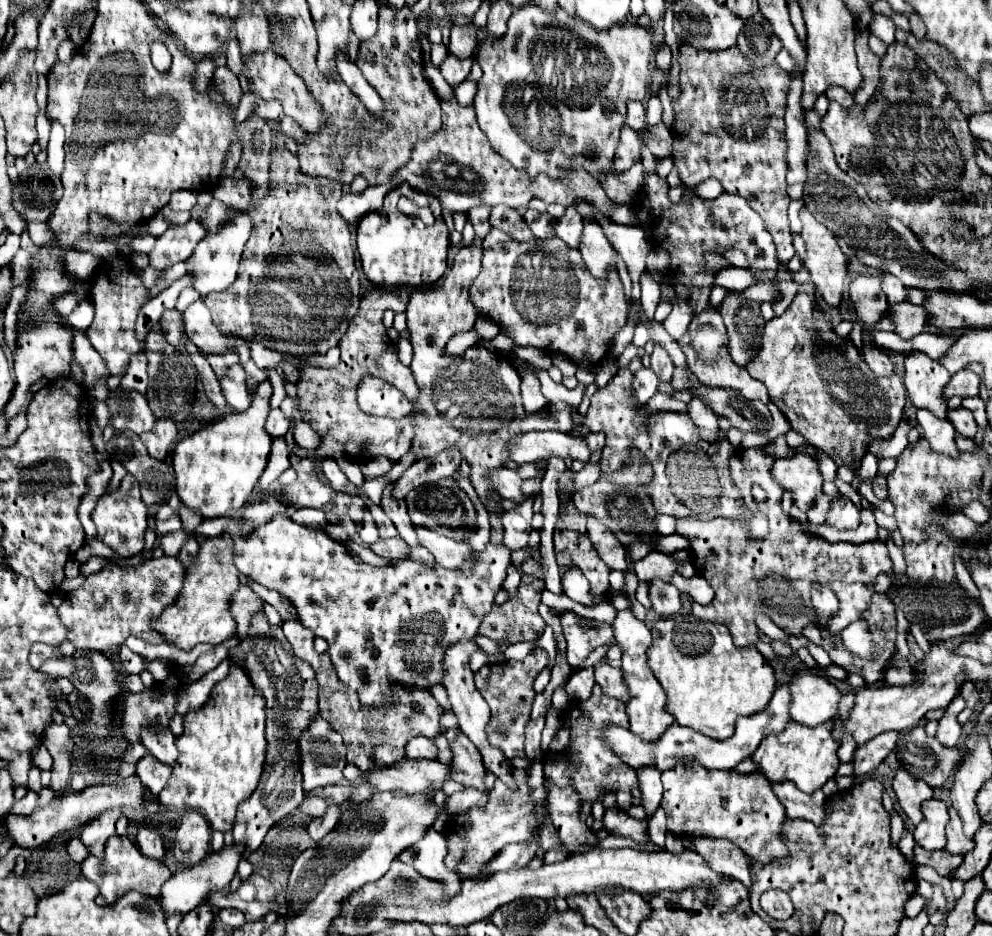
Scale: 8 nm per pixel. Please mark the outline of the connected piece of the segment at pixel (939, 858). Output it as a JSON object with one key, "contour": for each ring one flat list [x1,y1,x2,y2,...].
{"contour":[[916,846,914,848,914,862,932,866,940,876,952,880,954,870,962,864,962,856,956,856,956,854,950,854,950,852,944,852,944,850,930,852,930,850,924,850,924,848]]}

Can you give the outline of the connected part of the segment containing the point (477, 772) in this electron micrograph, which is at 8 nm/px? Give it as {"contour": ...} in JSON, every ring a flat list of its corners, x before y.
{"contour":[[460,734,452,744,452,780,464,784,464,786,474,786,478,790,484,790,484,762,478,752,478,748,468,740,468,736]]}

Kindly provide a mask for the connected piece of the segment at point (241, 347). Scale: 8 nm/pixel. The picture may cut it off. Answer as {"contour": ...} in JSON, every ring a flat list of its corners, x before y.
{"contour":[[196,300,184,310,184,334,204,354,222,354,226,348,236,348,240,362,250,358,250,344,242,338,224,336,212,322,204,300]]}

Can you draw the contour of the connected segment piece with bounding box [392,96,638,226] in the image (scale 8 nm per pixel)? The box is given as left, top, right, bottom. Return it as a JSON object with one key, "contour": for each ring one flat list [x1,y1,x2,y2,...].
{"contour":[[456,96,442,100,442,130,438,134,432,134,428,140,418,142,412,150,412,158,408,164,400,166,392,182,398,184,410,184,410,188,416,188,418,192,428,192,436,196,442,202,444,214,456,214,456,212,468,212,474,206,496,206,504,204,510,208,526,208,532,198,540,198,546,204,558,202,562,206,570,206,572,200,584,198,606,216,610,216,616,224,636,226,634,208,630,204,614,204,606,192,602,190,600,182,594,176,588,176,584,168,576,168,570,178,564,180,552,180,548,176,534,176,530,178,522,170,514,168,508,160,498,156,484,132,478,128,474,106,460,106]]}

